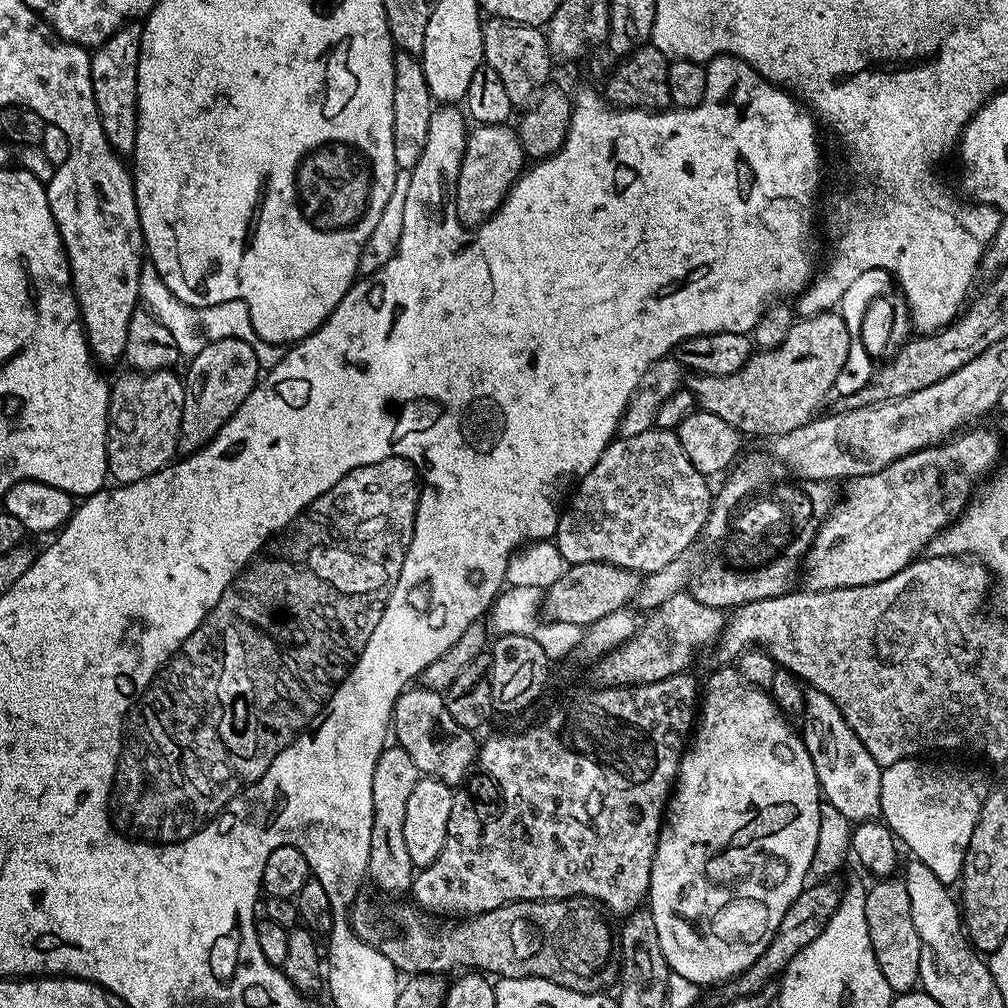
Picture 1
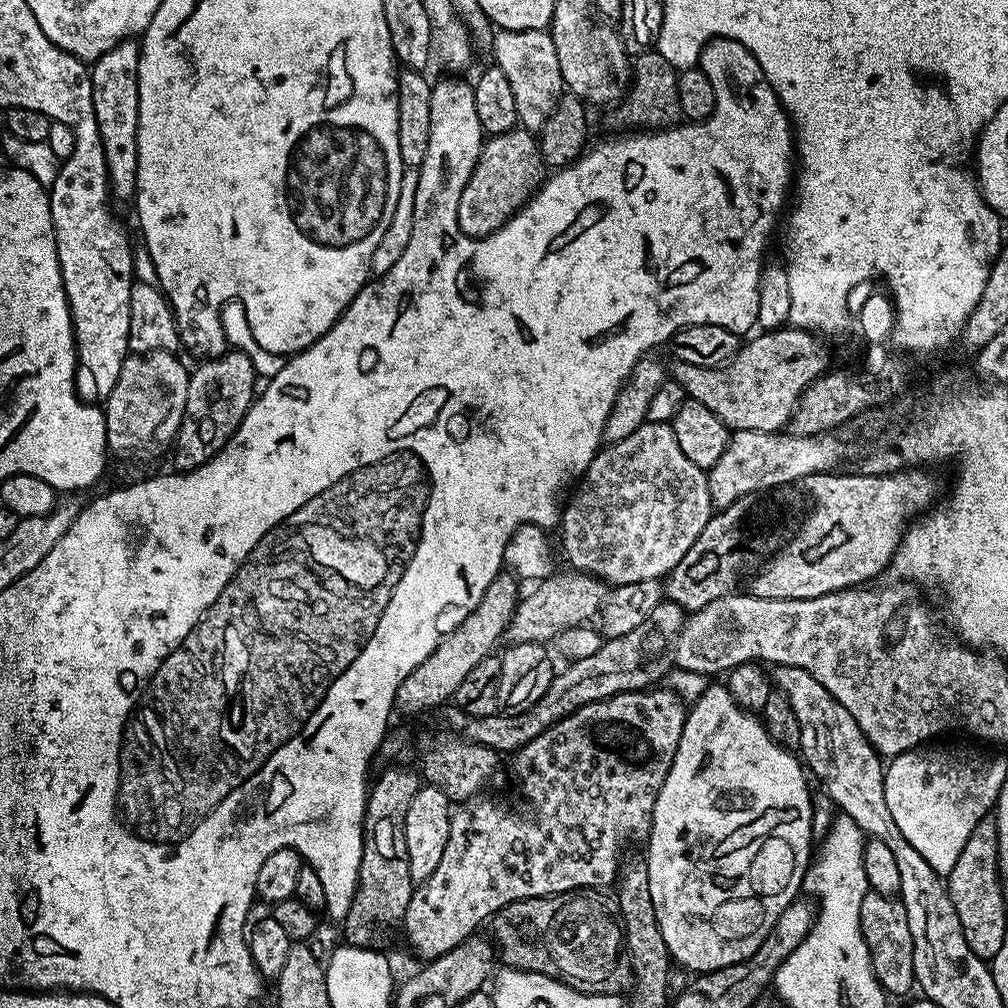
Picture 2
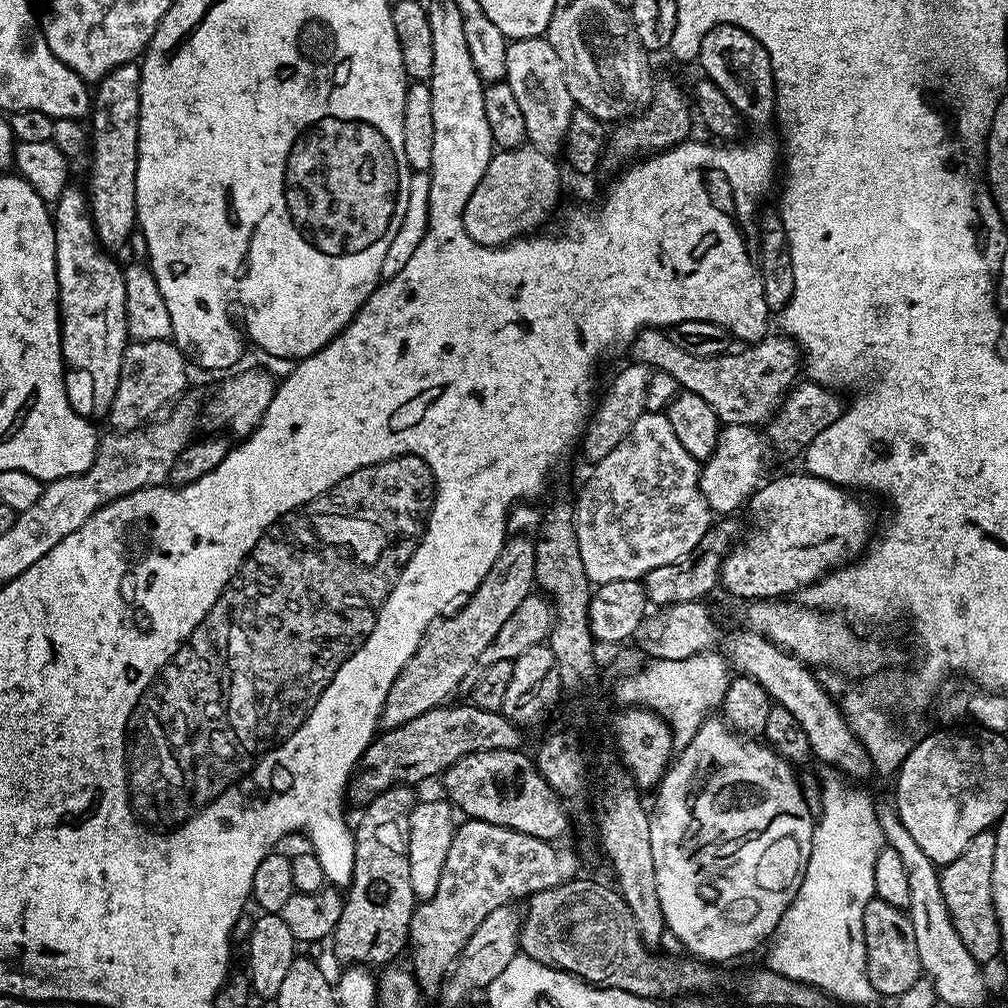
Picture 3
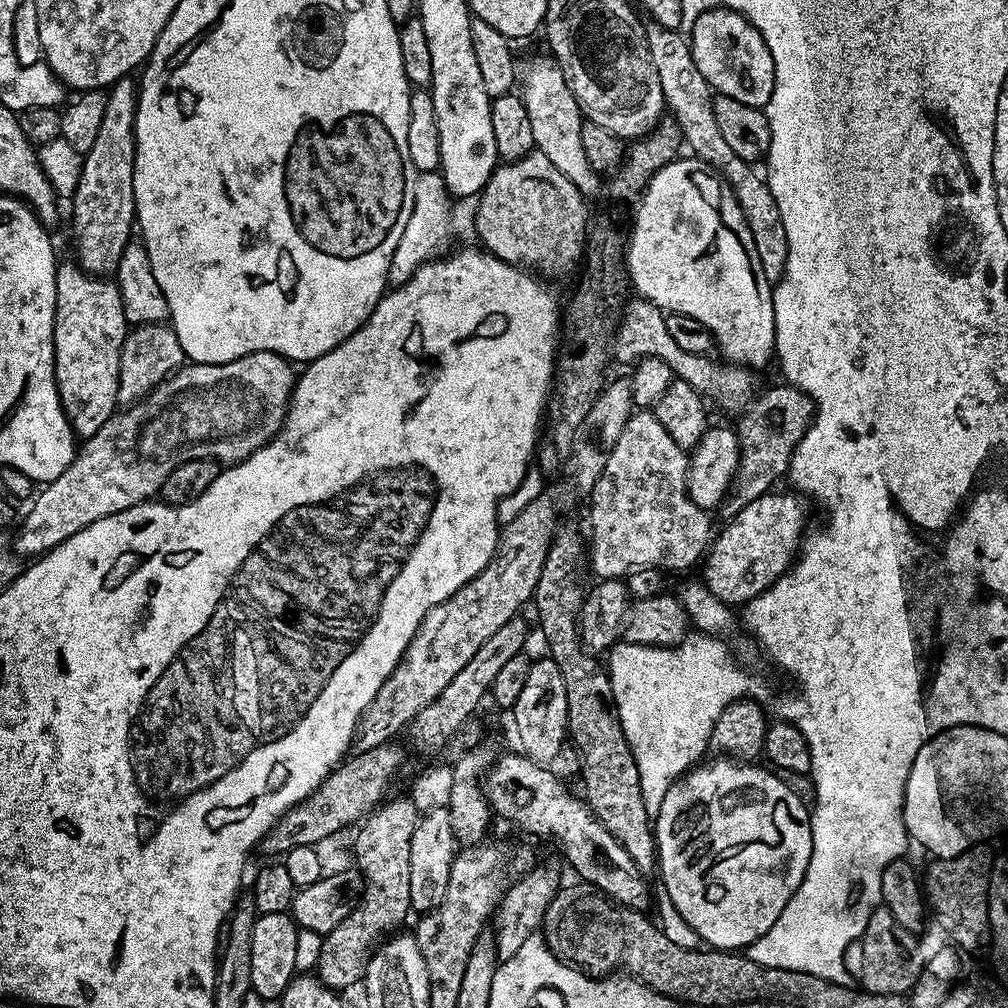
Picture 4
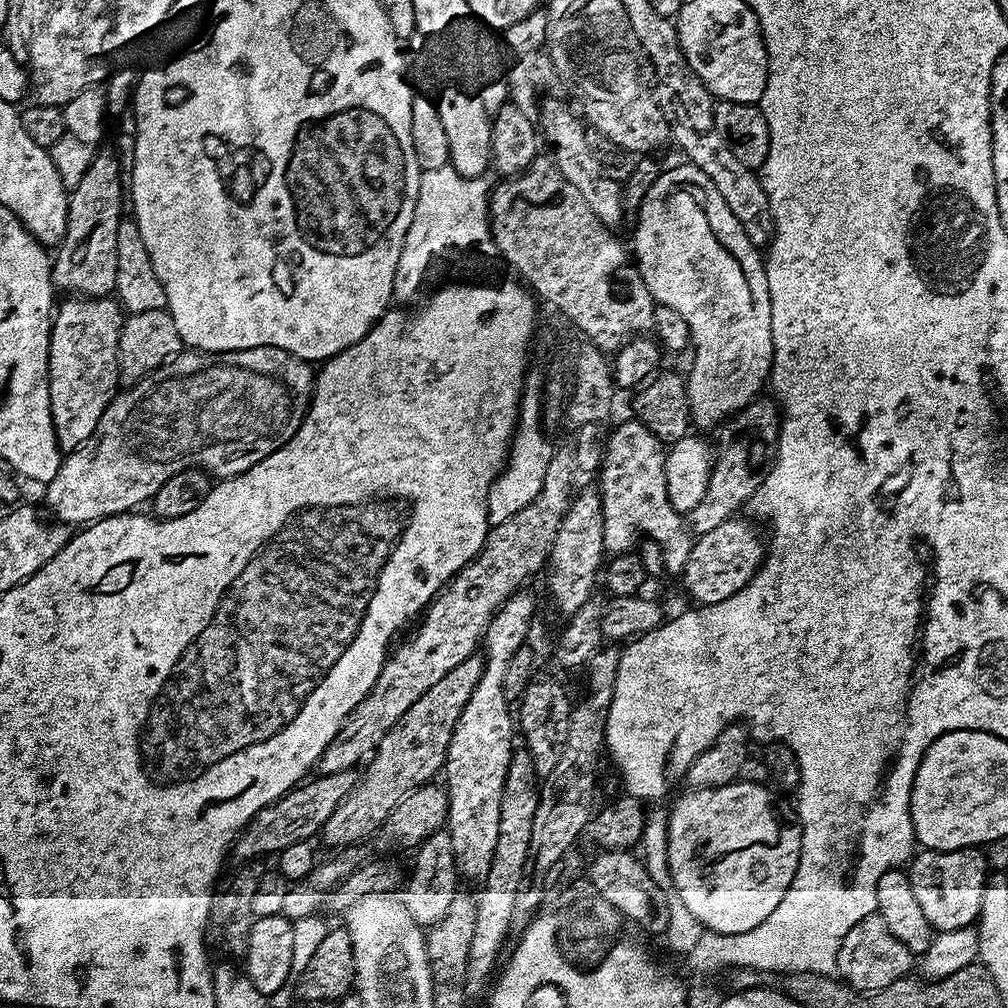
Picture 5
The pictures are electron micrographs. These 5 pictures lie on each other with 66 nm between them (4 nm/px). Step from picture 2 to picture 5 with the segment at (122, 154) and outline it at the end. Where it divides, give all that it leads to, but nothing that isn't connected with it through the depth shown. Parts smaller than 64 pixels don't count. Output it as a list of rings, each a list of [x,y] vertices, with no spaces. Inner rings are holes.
[[[112,152],[95,153],[90,166],[78,182],[78,186],[71,189],[68,198],[68,225],[64,231],[64,238],[54,252],[52,260],[52,283],[64,294],[71,294],[76,298],[108,298],[116,291],[116,271],[118,270],[118,234],[120,221],[126,212],[126,180],[120,177],[120,160]]]

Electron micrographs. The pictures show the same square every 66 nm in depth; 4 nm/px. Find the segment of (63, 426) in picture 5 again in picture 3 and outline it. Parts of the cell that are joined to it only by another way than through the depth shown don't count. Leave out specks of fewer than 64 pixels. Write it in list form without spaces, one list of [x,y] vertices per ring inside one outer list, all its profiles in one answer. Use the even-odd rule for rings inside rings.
[[[70,186],[62,190],[62,194],[54,202],[54,223],[56,226],[56,281],[58,282],[58,294],[60,295],[60,341],[62,342],[62,354],[64,355],[64,385],[66,394],[70,398],[70,406],[80,416],[89,418],[107,417],[110,406],[114,402],[114,394],[118,390],[118,378],[122,370],[122,354],[128,347],[128,327],[126,326],[126,282],[124,281],[124,268],[116,260],[111,260],[109,253],[100,247],[100,239],[96,237],[96,227],[92,221],[92,212],[88,209],[88,194],[83,187]]]

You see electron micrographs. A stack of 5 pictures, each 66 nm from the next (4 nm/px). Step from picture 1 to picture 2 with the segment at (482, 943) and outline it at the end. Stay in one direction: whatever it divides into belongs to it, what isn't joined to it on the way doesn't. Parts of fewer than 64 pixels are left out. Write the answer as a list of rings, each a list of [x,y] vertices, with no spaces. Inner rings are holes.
[[[592,890],[559,892],[557,896],[535,896],[515,900],[492,917],[491,939],[498,949],[499,959],[505,960],[503,963],[507,967],[516,968],[519,972],[537,972],[554,978],[560,984],[569,984],[579,992],[624,994],[624,991],[627,993],[634,984],[632,961],[625,949],[621,921],[617,913],[612,908],[611,910],[600,894]]]

